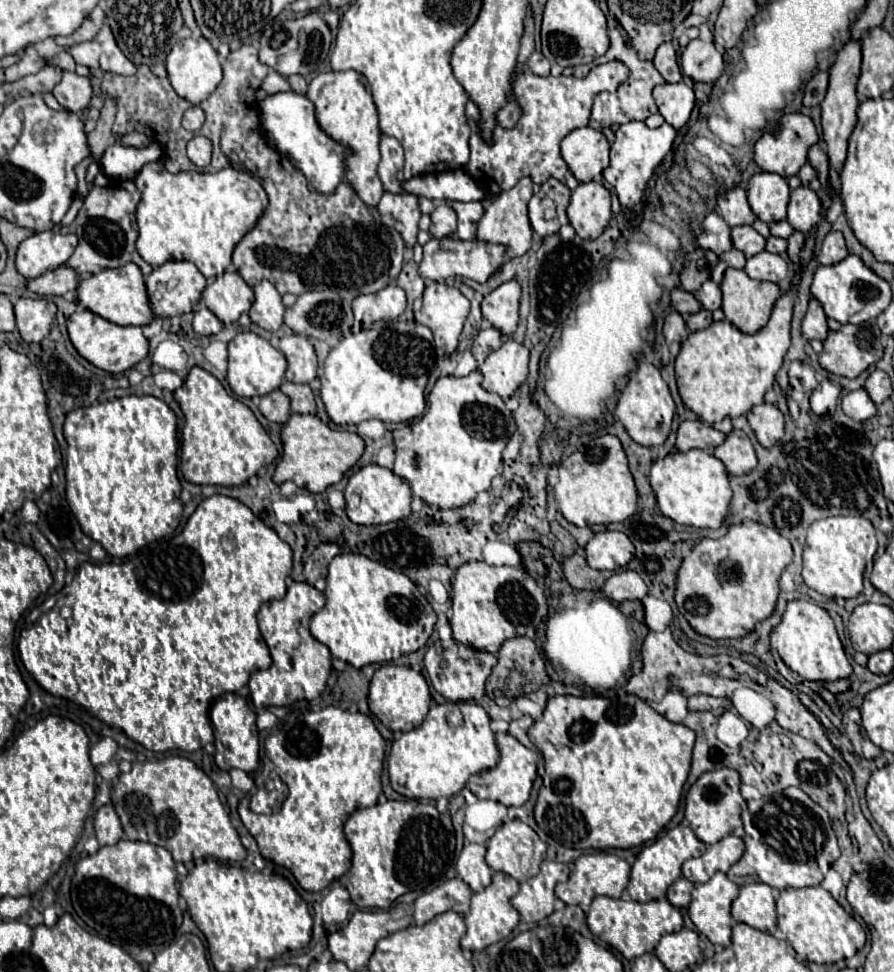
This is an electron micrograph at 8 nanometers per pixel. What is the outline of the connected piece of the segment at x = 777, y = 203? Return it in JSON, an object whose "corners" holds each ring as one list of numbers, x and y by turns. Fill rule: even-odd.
{"corners":[[754,173,748,183,748,201,754,215,772,225,786,219,786,207,790,201,788,181,776,173]]}

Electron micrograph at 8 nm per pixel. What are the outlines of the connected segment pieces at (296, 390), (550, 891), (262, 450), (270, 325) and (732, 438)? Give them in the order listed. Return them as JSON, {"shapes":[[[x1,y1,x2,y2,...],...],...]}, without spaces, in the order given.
{"shapes":[[[286,381,280,387,280,391,290,397,290,401,292,401,292,413,302,413,302,415,316,413,314,393,312,393,312,389,308,385,296,385,296,383]],[[544,861,538,875,530,877,520,885,520,891,512,897,514,909,530,923,546,919,554,911,554,887,560,881,566,881,570,875,568,865,556,861]],[[192,367,184,385,176,389,174,393,182,413,184,413,184,431,182,431,182,457,180,457,180,469,186,481,196,485,242,485,250,477,258,473,260,467,270,465,278,457,278,449,264,431,264,427,258,423,254,413,238,399,228,395,228,391,222,387,222,383,202,367]],[[266,279,254,287,254,293,256,293,256,299,248,311,250,321,260,325,262,329,276,331,282,325,282,315,286,309,282,305,282,295]],[[734,429,726,437,726,441,720,447,716,447,714,457,718,457,726,465,726,471,730,475,746,475,758,465,752,441,744,431,738,429]]]}

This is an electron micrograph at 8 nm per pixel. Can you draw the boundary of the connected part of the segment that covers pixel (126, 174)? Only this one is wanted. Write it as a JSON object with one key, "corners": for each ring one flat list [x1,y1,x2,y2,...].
{"corners":[[112,145,106,149,104,157,100,159,104,167,104,175,114,177,114,179,134,179,138,171,152,161,158,161,162,149,160,147,122,147,122,145]]}

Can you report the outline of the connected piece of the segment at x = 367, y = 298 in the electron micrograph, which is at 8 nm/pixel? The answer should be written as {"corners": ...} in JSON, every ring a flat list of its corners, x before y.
{"corners":[[394,283,372,295,358,295,352,301,354,323,362,329,370,329,374,321,398,319,404,313,404,309,406,309,404,289]]}

